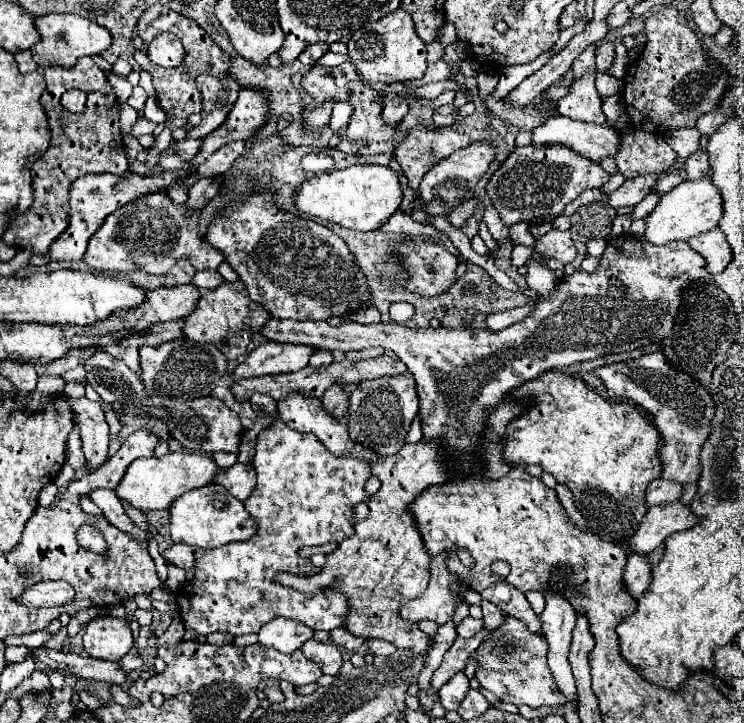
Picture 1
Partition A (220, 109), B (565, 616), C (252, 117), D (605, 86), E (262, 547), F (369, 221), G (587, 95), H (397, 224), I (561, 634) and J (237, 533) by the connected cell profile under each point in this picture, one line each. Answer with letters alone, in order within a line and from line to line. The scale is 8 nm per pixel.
A
B I
C
D
E
F
G
H
J

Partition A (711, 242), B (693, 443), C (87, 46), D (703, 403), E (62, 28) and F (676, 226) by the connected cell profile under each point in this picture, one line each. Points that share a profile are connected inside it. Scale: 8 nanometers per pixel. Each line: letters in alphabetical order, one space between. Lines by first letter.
A
B D
C E
F

